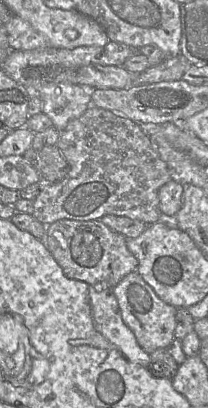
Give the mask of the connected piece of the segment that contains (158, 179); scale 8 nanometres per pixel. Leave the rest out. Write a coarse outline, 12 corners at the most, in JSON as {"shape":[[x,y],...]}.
{"shape":[[90,106],[41,183],[44,225],[105,215],[152,225],[170,181],[141,125]]}

